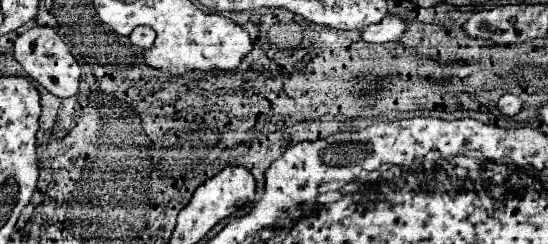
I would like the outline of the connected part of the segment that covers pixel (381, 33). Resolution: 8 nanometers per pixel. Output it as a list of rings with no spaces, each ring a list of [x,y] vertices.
[[[388,16],[380,24],[372,24],[364,30],[360,30],[360,36],[364,42],[370,44],[382,44],[382,42],[392,42],[398,40],[406,30],[406,22],[400,20],[398,16]]]

